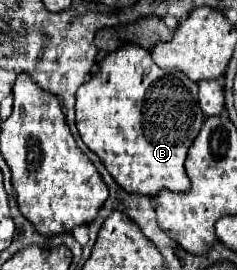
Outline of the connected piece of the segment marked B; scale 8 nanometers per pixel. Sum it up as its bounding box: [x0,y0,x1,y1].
[75,42,205,196]

